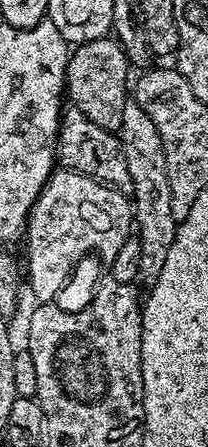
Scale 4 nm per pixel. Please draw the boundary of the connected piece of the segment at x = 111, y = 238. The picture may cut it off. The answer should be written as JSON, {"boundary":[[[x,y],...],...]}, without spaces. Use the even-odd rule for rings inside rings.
{"boundary":[[[66,169],[52,170],[51,178],[48,179],[46,185],[43,187],[43,192],[37,197],[37,201],[31,207],[31,214],[27,217],[27,225],[25,228],[25,240],[27,239],[27,265],[25,261],[25,275],[29,280],[31,278],[31,291],[36,295],[36,300],[39,303],[50,303],[56,298],[55,294],[62,289],[67,283],[67,278],[71,275],[71,270],[86,257],[90,251],[100,251],[107,261],[113,260],[117,257],[117,253],[121,249],[121,245],[133,231],[133,203],[128,196],[123,195],[120,191],[116,191],[113,187],[108,187],[105,183],[100,183],[98,179],[90,179],[89,176],[84,175],[81,171],[68,171]]]}

